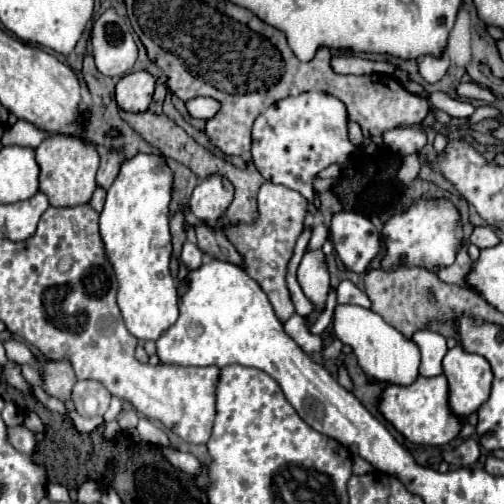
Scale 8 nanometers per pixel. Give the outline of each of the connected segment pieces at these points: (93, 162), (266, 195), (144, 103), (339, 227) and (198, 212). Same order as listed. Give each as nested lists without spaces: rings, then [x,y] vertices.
[[[49,135],[37,149],[35,159],[39,163],[39,191],[47,195],[53,207],[77,207],[89,203],[95,191],[95,173],[99,167],[99,153],[93,145],[85,145],[77,137]]]
[[[265,181],[259,189],[259,219],[253,225],[225,227],[227,239],[243,257],[243,267],[247,275],[255,279],[259,287],[265,291],[265,295],[269,297],[281,321],[287,321],[295,313],[295,307],[289,299],[289,289],[285,283],[285,271],[287,271],[287,261],[291,259],[295,241],[303,231],[305,215],[307,215],[307,201],[297,191]]]
[[[145,71],[129,73],[117,83],[115,101],[117,101],[119,109],[123,109],[123,111],[143,113],[143,111],[147,111],[147,107],[151,103],[153,91],[155,91],[153,75],[149,75]]]
[[[337,213],[331,223],[331,235],[341,261],[355,273],[369,271],[371,261],[383,249],[379,231],[367,217],[359,213]]]
[[[211,175],[195,187],[189,199],[189,207],[199,221],[215,223],[225,215],[231,201],[233,201],[233,185],[219,175]]]

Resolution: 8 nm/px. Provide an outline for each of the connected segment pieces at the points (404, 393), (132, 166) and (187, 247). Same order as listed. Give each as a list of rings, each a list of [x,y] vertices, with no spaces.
[[[445,375],[437,377],[417,377],[415,383],[407,387],[387,385],[381,391],[377,401],[381,415],[411,443],[417,445],[447,445],[457,437],[463,421],[449,411],[447,403],[447,379]]]
[[[135,155],[121,163],[99,221],[107,257],[119,279],[117,303],[123,321],[129,333],[143,341],[159,339],[179,317],[177,281],[169,271],[173,253],[169,233],[171,197],[173,175],[171,167],[167,167],[167,159],[163,155]]]
[[[185,241],[183,245],[183,253],[181,253],[181,261],[185,263],[185,267],[189,271],[195,271],[201,267],[203,263],[203,253],[199,251],[199,247],[193,241]]]

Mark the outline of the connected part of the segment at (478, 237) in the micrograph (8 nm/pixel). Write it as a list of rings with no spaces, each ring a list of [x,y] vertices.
[[[473,227],[471,231],[471,243],[475,243],[479,249],[483,247],[493,247],[499,243],[497,235],[489,227]]]

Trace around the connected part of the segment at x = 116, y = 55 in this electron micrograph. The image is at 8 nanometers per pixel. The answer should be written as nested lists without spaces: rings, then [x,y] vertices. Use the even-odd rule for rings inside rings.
[[[107,9],[93,21],[91,47],[97,69],[107,77],[125,75],[137,61],[137,47],[127,19],[115,9]]]

